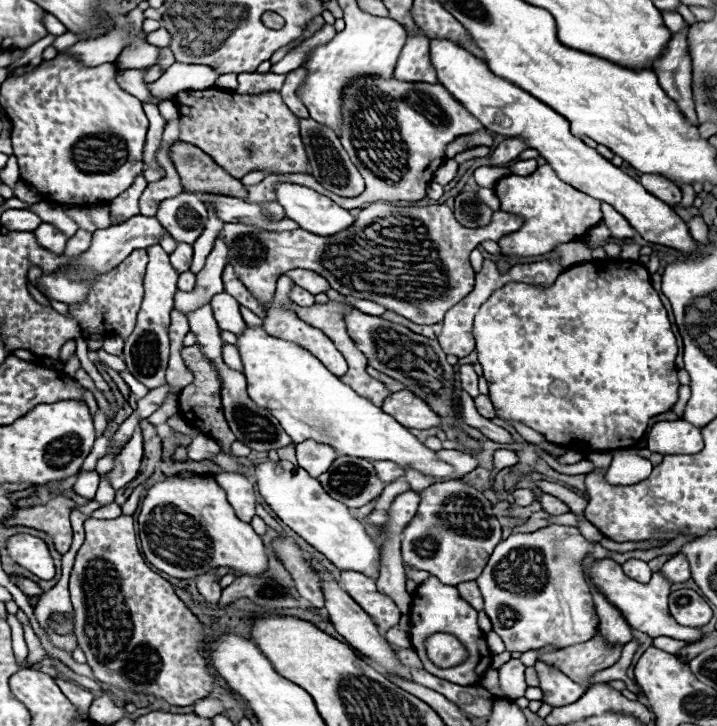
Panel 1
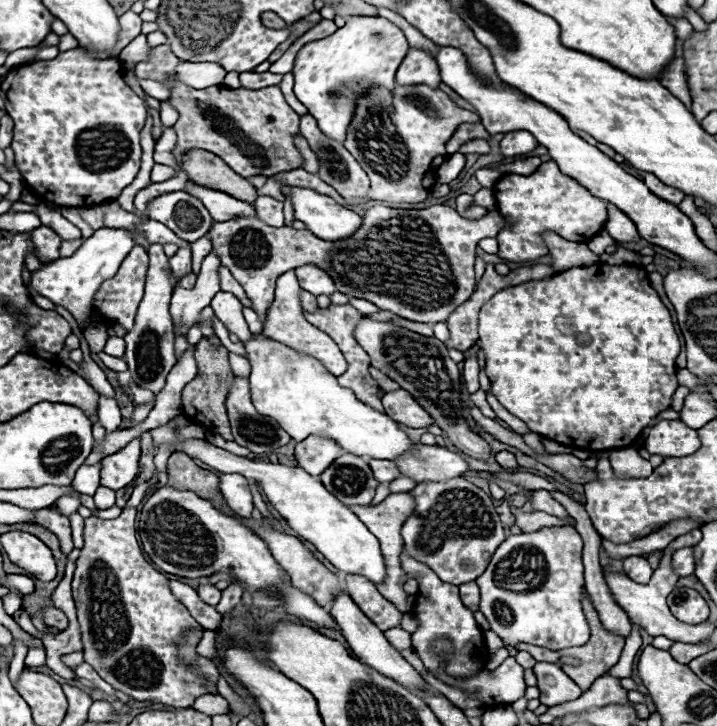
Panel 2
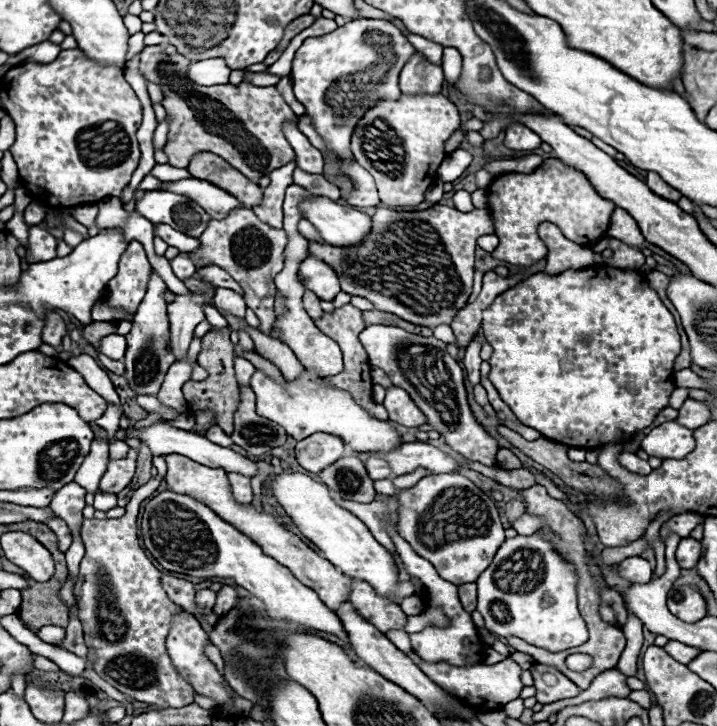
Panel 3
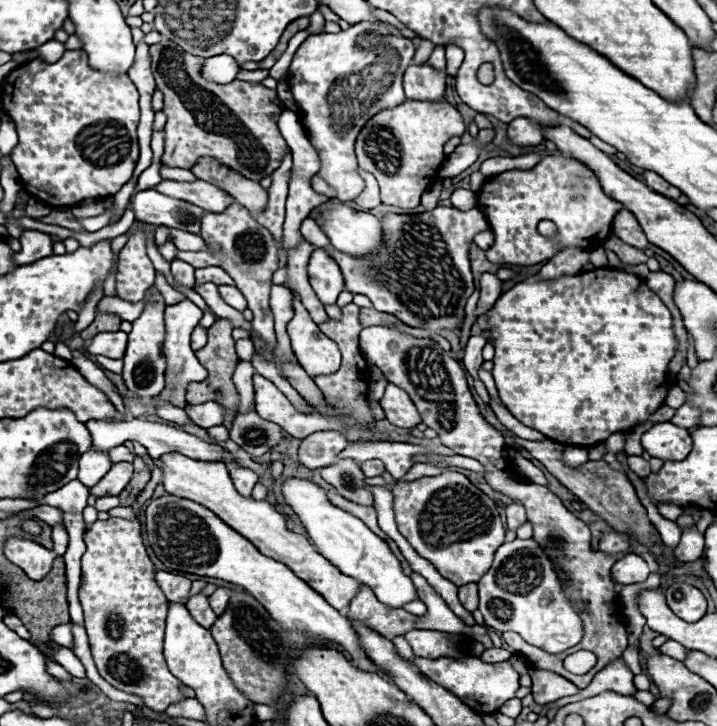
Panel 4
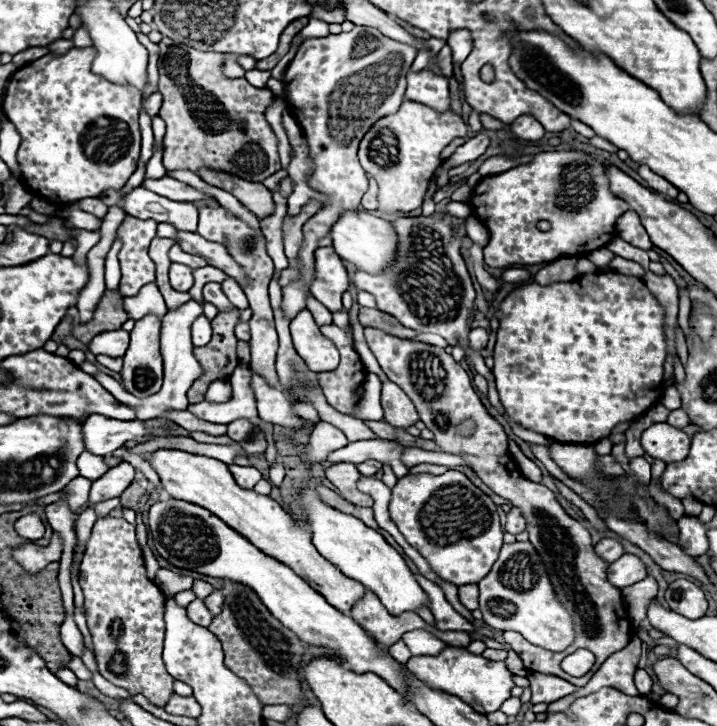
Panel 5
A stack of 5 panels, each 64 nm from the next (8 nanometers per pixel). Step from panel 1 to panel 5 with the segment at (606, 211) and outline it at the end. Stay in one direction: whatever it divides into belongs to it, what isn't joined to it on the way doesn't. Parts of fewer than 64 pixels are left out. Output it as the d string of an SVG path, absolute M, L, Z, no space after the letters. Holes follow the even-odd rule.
M632 210L624 212L616 220L616 236L620 236L622 240L628 240L630 244L634 244L638 248L644 248L644 250L650 250L652 248L652 242L648 238L644 226L640 224L640 218Z

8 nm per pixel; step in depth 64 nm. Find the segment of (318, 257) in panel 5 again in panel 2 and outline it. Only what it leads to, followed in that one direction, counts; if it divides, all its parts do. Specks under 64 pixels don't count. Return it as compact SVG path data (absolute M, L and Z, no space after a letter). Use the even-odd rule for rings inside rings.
M300 266L294 270L294 274L298 278L300 288L312 292L314 296L320 296L320 294L330 296L332 292L336 292L334 282L328 278L328 274L324 274L324 270L316 266Z

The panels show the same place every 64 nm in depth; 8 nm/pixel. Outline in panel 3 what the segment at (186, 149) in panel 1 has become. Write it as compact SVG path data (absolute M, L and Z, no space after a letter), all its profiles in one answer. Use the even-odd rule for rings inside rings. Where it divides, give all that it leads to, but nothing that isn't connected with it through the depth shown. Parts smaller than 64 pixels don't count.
M198 152L188 164L188 172L192 174L192 178L206 180L206 182L226 190L228 194L238 198L248 208L260 204L260 200L262 200L260 186L250 182L248 178L244 178L238 170L228 166L228 162L224 162L216 154Z

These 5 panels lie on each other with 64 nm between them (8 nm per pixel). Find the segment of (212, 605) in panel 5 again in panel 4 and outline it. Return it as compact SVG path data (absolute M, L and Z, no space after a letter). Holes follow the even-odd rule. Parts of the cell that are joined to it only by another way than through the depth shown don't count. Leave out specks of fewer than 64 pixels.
M218 588L218 590L210 596L210 606L212 606L212 610L214 610L218 616L228 608L228 602L230 602L230 590L228 590L228 588Z

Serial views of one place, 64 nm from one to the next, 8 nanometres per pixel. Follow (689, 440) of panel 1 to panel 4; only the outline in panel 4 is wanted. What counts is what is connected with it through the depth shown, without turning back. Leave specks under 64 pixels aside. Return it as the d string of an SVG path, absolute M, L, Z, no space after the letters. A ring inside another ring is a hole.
M660 422L642 436L642 446L652 458L684 460L692 450L692 438L688 430L672 422Z

